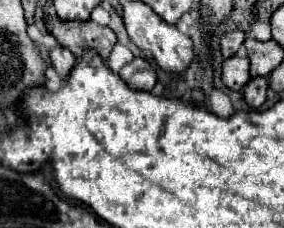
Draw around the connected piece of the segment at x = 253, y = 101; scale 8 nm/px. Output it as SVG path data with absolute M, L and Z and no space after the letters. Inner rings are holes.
M252 77L244 85L244 99L252 109L258 109L266 101L266 91L268 91L268 79L266 77Z

